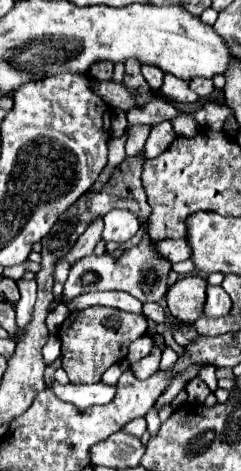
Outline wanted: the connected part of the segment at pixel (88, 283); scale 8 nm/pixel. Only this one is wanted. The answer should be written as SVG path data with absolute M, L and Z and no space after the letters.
M148 234L144 236L144 240L138 246L126 250L120 260L114 260L110 254L102 254L102 256L90 254L90 256L78 260L70 268L70 274L68 274L68 280L66 280L64 292L62 292L62 302L58 304L58 308L52 310L52 318L56 318L56 324L48 324L48 328L50 328L50 332L56 332L60 328L58 322L64 320L68 314L68 310L66 310L68 302L84 292L124 290L124 292L132 294L134 298L138 298L140 302L160 302L164 298L164 294L168 292L168 282L166 282L168 272L170 272L170 262L154 250L154 244L148 238Z

